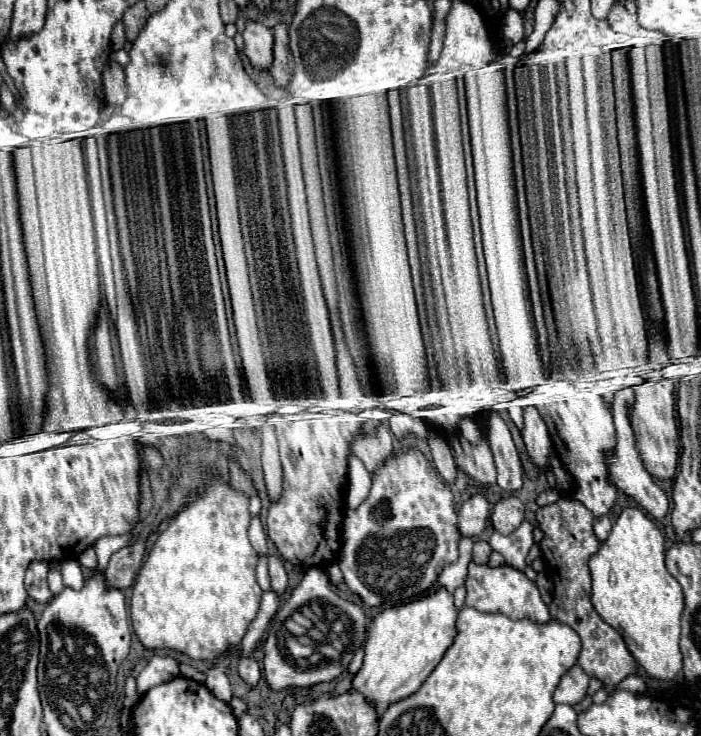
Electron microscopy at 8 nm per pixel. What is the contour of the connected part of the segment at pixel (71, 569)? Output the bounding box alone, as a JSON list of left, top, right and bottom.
[63,560,85,590]

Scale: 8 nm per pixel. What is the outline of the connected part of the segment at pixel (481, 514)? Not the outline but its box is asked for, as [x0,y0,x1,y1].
[459,494,489,536]

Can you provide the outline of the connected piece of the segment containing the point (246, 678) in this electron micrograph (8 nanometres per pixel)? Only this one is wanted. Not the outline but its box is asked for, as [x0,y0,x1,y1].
[237,658,261,688]

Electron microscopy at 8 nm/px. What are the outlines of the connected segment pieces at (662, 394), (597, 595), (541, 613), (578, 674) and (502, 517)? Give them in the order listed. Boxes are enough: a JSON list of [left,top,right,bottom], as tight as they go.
[[631,380,679,478],[589,508,683,680],[465,560,551,624],[553,664,589,706],[491,496,523,534]]

